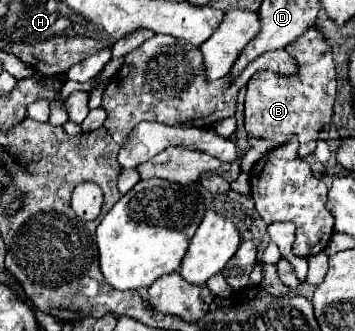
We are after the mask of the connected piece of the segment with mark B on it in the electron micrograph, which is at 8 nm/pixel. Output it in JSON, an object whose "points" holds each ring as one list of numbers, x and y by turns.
{"points":[[315,29,303,33,299,39,287,45,285,50,299,64,299,73,289,79,277,73,261,71,249,79,243,111,245,131,255,139,275,143,283,143,295,133,299,135,299,157,305,159,315,151,319,133,333,115,335,65,327,41]]}

